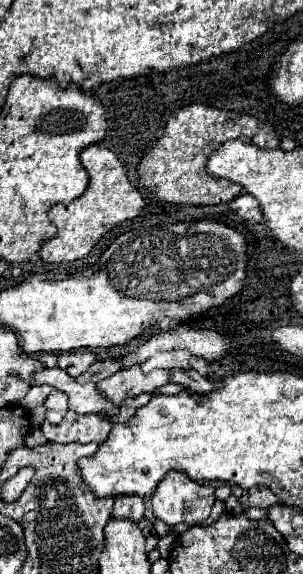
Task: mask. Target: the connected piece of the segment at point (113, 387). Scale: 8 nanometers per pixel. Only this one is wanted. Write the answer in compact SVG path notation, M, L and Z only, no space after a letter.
M128 368L102 380L98 384L98 392L114 406L120 406L126 398L136 398L138 394L154 392L166 382L168 382L168 370L154 370L150 372L150 376L142 376L138 368Z

